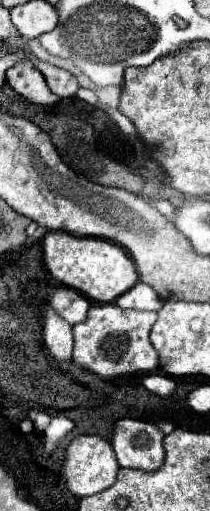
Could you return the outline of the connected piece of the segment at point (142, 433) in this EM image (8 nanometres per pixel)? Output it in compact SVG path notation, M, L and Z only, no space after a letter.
M118 419L112 447L120 467L158 471L164 465L164 433L146 421Z

